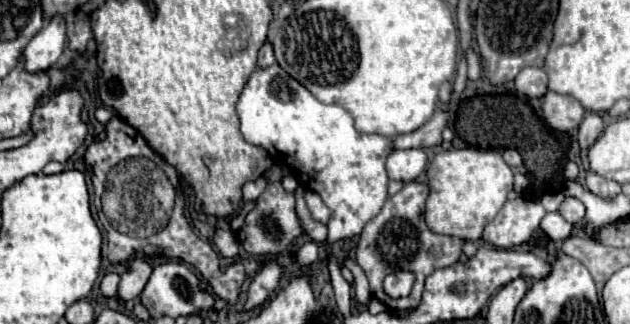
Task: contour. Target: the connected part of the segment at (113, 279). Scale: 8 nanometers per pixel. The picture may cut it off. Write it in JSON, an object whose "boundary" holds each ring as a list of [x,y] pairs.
{"boundary":[[[107,273],[99,285],[101,293],[105,297],[115,297],[117,295],[117,285],[119,285],[119,275],[117,273]]]}

